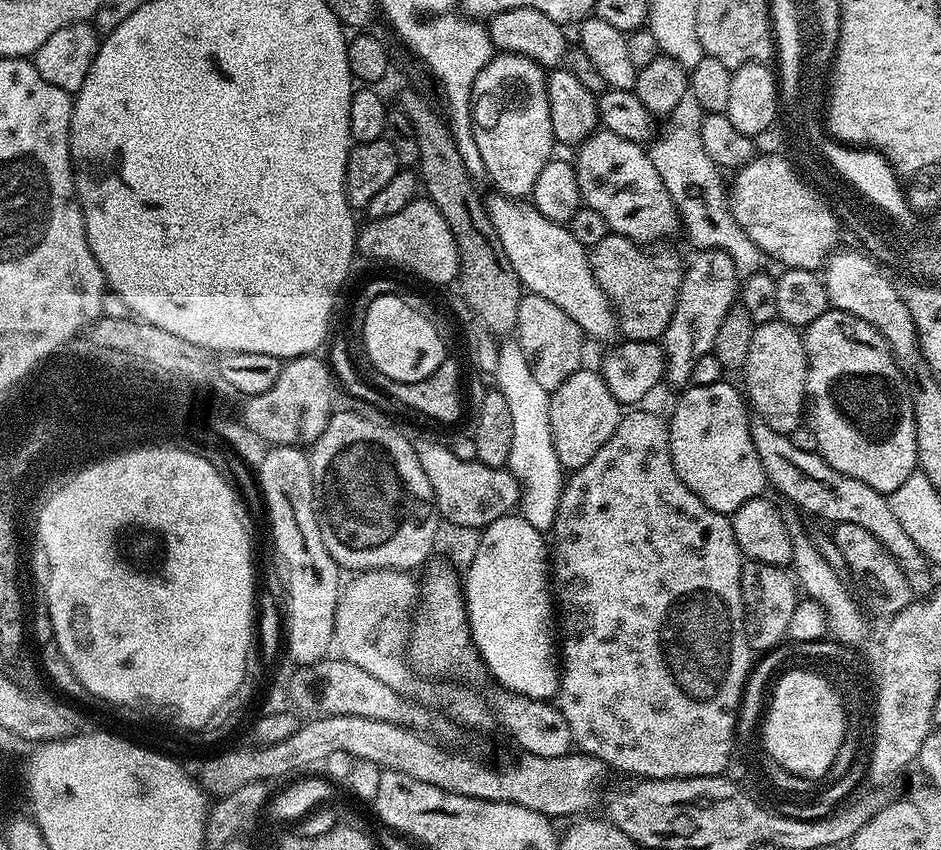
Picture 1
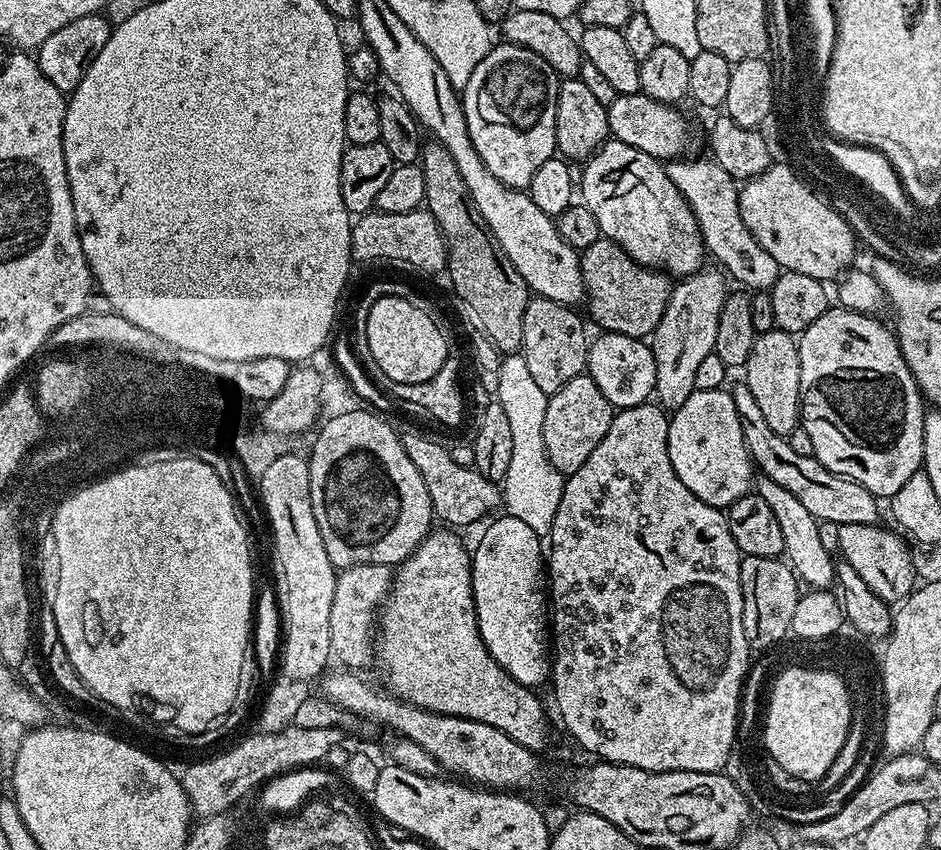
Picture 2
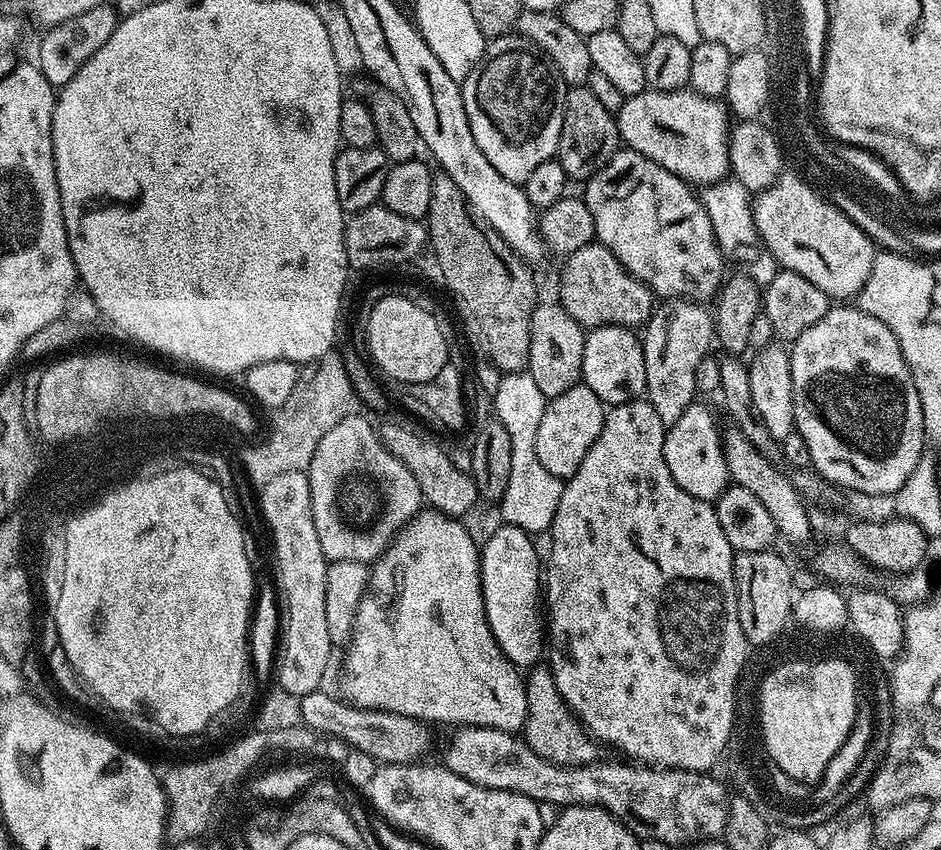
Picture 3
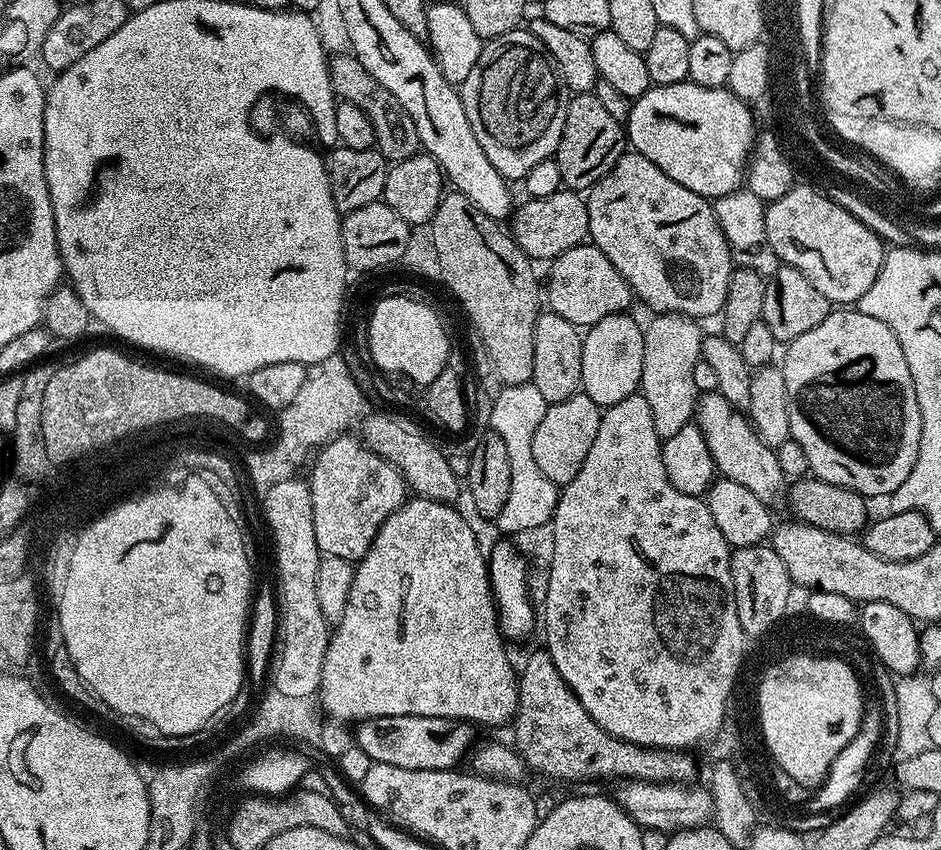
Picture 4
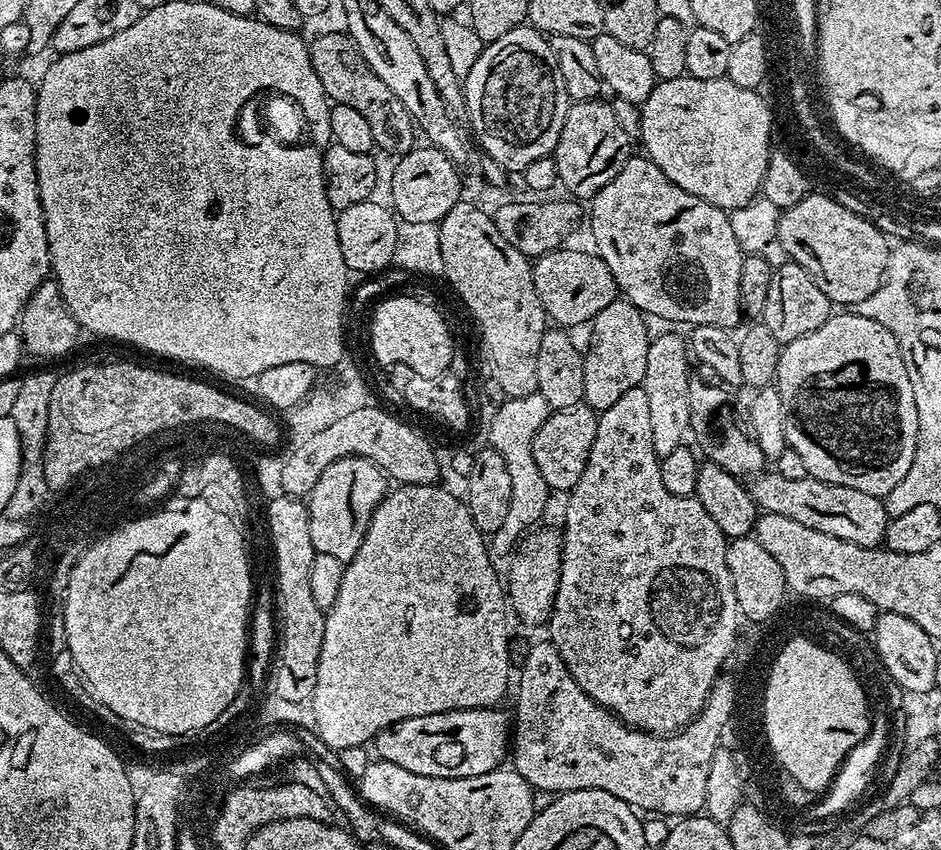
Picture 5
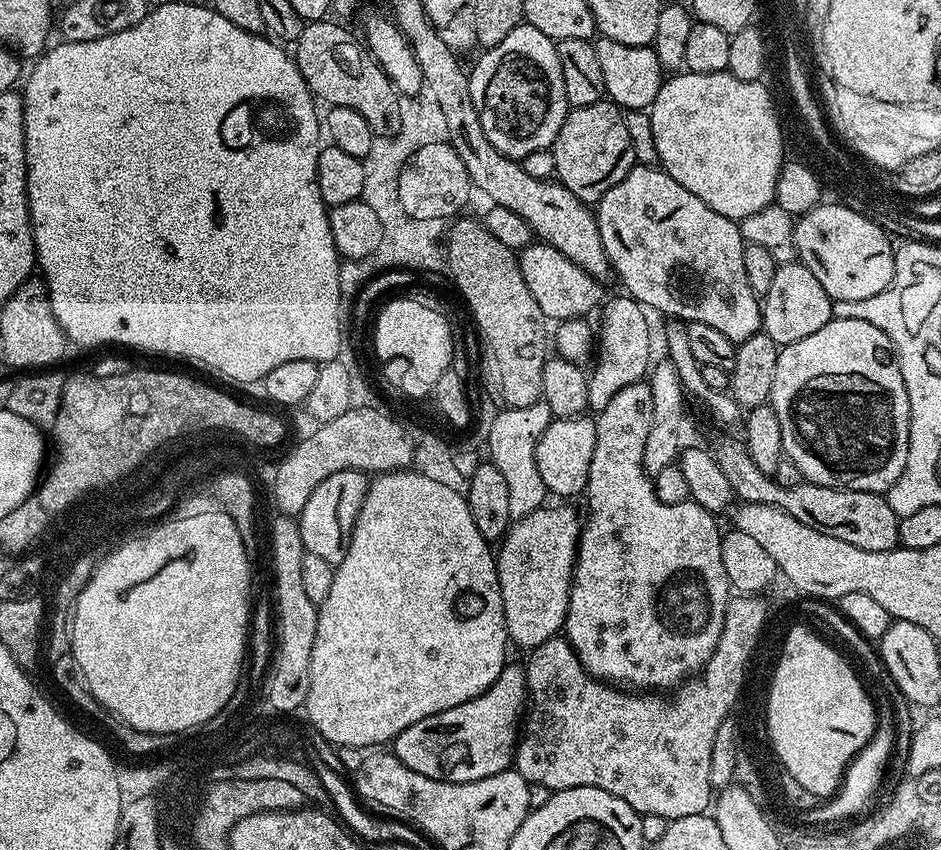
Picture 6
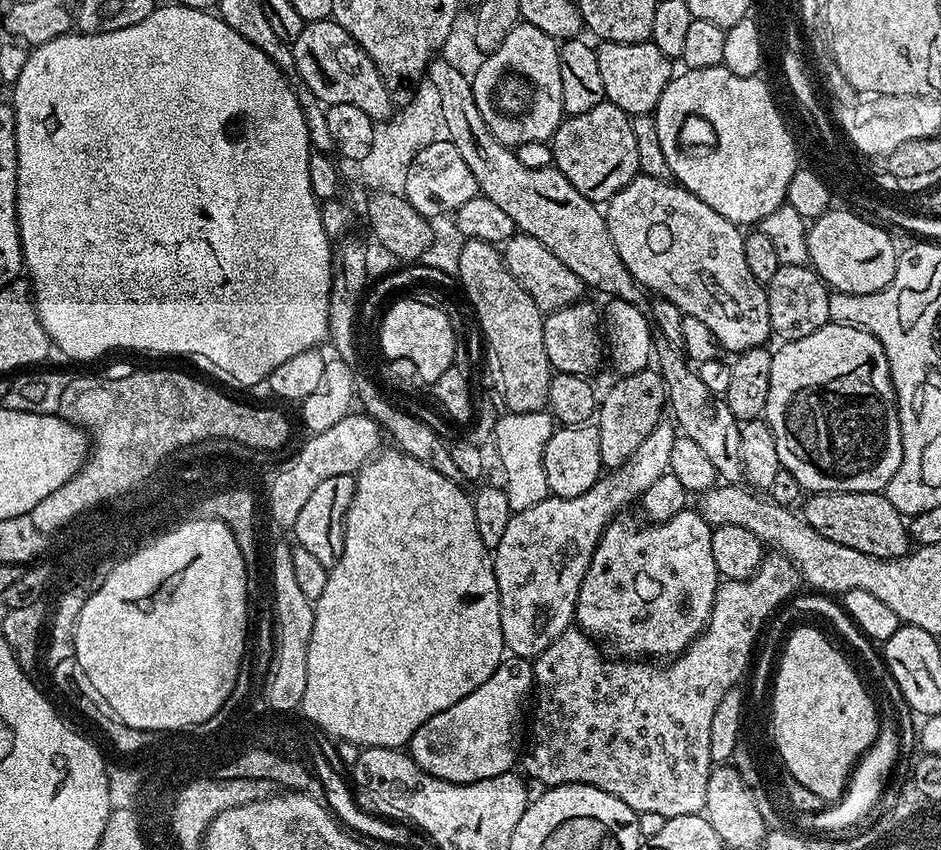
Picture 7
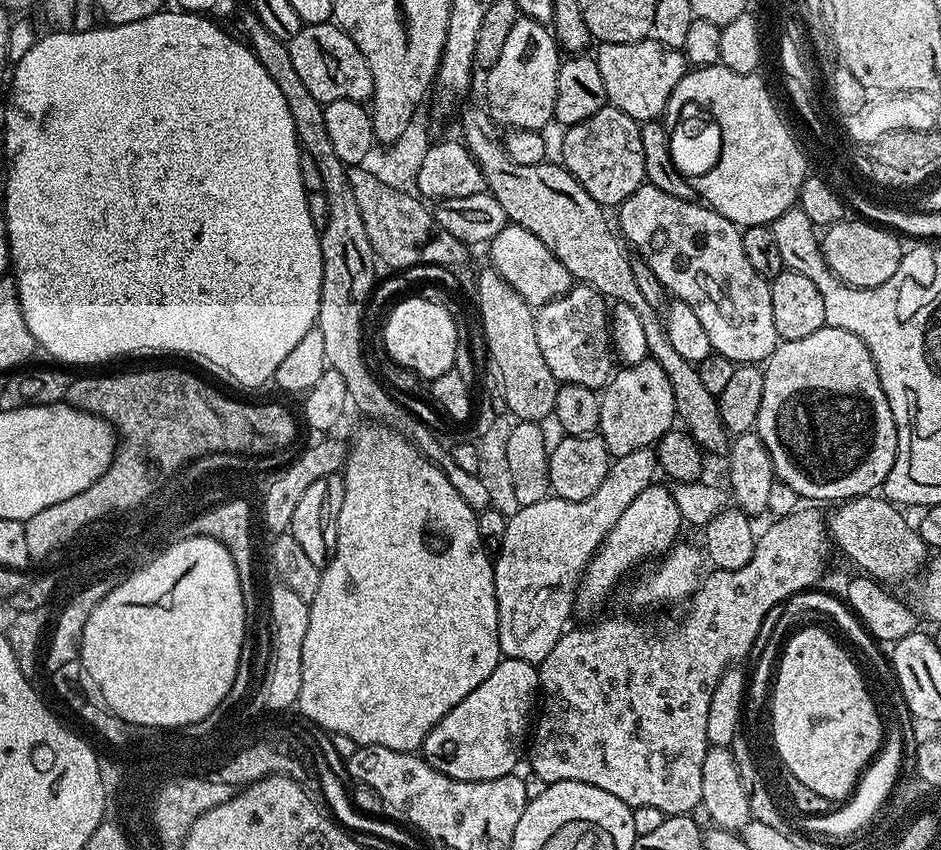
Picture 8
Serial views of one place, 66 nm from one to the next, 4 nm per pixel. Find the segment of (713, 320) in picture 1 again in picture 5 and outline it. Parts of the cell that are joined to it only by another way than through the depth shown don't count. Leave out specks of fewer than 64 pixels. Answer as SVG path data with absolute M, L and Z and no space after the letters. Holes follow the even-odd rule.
M664 332L661 336L653 335L649 342L649 354L646 359L646 372L642 387L650 405L650 438L654 454L663 458L678 450L684 443L684 435L690 432L690 348L680 336Z

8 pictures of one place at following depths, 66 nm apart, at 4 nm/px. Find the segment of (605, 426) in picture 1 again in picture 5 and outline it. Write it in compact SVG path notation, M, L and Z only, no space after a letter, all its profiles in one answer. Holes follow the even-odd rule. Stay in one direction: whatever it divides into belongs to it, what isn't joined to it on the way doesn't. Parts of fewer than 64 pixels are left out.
M581 402L578 406L561 412L549 411L546 422L542 422L538 434L534 434L534 462L538 462L538 471L541 472L542 478L546 478L553 493L567 494L574 486L578 486L578 478L582 478L582 470L586 470L586 458L590 458L590 446L594 446L597 419L597 413Z

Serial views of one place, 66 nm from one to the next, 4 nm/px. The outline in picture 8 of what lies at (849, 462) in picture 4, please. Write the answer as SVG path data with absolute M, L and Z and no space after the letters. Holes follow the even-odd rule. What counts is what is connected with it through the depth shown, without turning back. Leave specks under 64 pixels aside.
M824 327L822 330L814 330L806 338L794 338L793 340L780 340L777 343L774 354L763 365L764 385L762 386L762 407L758 409L758 422L754 431L760 435L766 450L770 454L772 468L776 471L776 479L786 482L786 486L798 490L798 494L805 501L832 500L831 502L843 502L853 500L856 496L867 496L883 489L884 479L890 474L890 466L894 466L894 458L898 454L898 430L894 426L894 414L890 410L890 402L882 390L882 382L878 378L878 370L870 350L850 330L841 328Z

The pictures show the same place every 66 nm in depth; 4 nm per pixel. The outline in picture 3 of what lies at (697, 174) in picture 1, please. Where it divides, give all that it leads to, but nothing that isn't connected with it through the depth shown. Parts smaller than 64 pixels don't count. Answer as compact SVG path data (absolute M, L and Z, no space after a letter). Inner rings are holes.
M725 178L717 184L709 184L699 193L700 201L704 203L705 210L714 230L716 245L720 248L720 254L729 265L732 264L737 273L748 276L755 284L769 284L778 270L774 254L762 242L758 230L754 226L754 214L752 213L753 193L749 192L742 182Z

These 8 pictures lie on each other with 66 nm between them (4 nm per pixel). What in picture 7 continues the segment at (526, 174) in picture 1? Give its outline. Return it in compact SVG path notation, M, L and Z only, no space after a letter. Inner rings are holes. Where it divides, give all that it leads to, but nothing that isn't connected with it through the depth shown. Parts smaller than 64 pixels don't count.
M521 22L506 34L506 42L498 50L487 53L481 60L484 61L471 81L478 114L482 114L482 122L486 122L490 134L513 150L530 142L551 141L565 117L557 41L542 34L538 26Z

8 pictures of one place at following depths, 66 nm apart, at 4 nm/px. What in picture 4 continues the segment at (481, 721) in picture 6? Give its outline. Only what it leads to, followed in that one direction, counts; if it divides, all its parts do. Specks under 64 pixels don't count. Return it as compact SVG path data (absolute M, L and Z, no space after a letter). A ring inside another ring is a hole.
M392 715L361 721L354 730L355 745L369 754L373 763L408 770L451 771L469 753L473 727L465 721L452 721L420 715Z

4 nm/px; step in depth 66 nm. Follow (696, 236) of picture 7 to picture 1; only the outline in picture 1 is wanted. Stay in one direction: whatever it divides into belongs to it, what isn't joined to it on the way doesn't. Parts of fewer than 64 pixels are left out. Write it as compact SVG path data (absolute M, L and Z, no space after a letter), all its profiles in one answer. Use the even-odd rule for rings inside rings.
M597 130L575 149L574 163L581 201L587 208L598 210L598 214L606 218L609 232L628 236L637 242L656 242L681 231L680 214L672 204L670 194L664 189L662 178L658 178L658 170L654 170L654 162L649 158L648 148L644 144L635 144L633 140L607 130Z

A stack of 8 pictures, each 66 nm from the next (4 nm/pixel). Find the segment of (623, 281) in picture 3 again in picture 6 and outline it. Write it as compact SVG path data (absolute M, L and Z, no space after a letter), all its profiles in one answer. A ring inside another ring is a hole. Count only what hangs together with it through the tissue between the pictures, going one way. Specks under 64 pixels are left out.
M533 242L519 253L522 278L530 286L530 294L538 302L545 318L552 322L579 320L587 317L587 312L595 313L605 299L601 281L594 279L582 266L570 262L566 254L554 250L554 246L543 242Z

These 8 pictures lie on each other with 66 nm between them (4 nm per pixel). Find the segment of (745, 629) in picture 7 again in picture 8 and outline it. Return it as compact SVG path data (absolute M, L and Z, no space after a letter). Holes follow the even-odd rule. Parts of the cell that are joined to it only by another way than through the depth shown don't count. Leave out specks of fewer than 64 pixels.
M804 506L799 512L773 519L772 525L765 532L761 531L757 535L754 554L750 562L746 562L746 566L738 570L718 568L709 571L701 579L696 591L692 593L690 603L687 605L688 613L677 628L651 628L640 620L604 620L593 628L569 627L560 635L558 642L554 642L554 650L550 650L550 654L546 654L544 661L538 665L539 695L542 699L538 704L538 719L530 736L530 752L532 748L532 772L538 779L544 780L540 782L545 785L558 782L586 782L590 786L598 786L598 790L606 790L606 794L614 794L614 798L618 798L631 809L655 806L656 809L664 812L665 817L692 814L695 813L695 808L701 807L702 764L706 762L706 754L710 747L706 734L706 717L710 715L710 698L714 698L714 688L718 686L725 670L740 662L740 659L751 650L752 643L756 639L757 641L761 639L760 627L763 626L768 611L775 604L775 608L783 605L796 593L815 589L819 585L816 583L819 582L824 567L828 564L830 533L826 527L825 517L823 515L820 517L812 508L815 507Z

